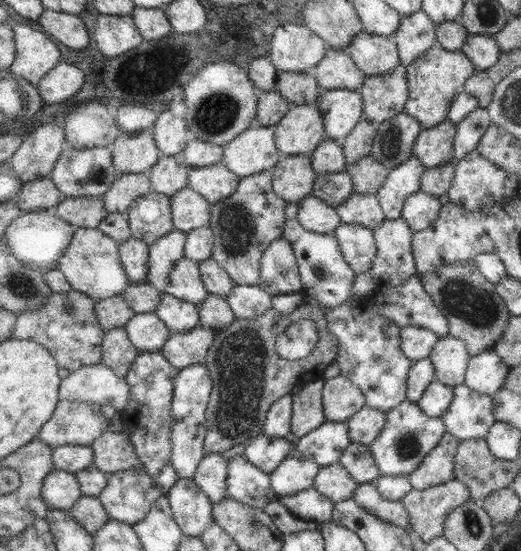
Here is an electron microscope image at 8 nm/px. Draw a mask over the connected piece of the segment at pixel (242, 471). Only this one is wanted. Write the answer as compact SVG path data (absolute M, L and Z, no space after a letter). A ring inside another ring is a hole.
M237 454L229 463L227 491L242 504L264 509L278 494L271 485L271 475L251 463L246 454Z

